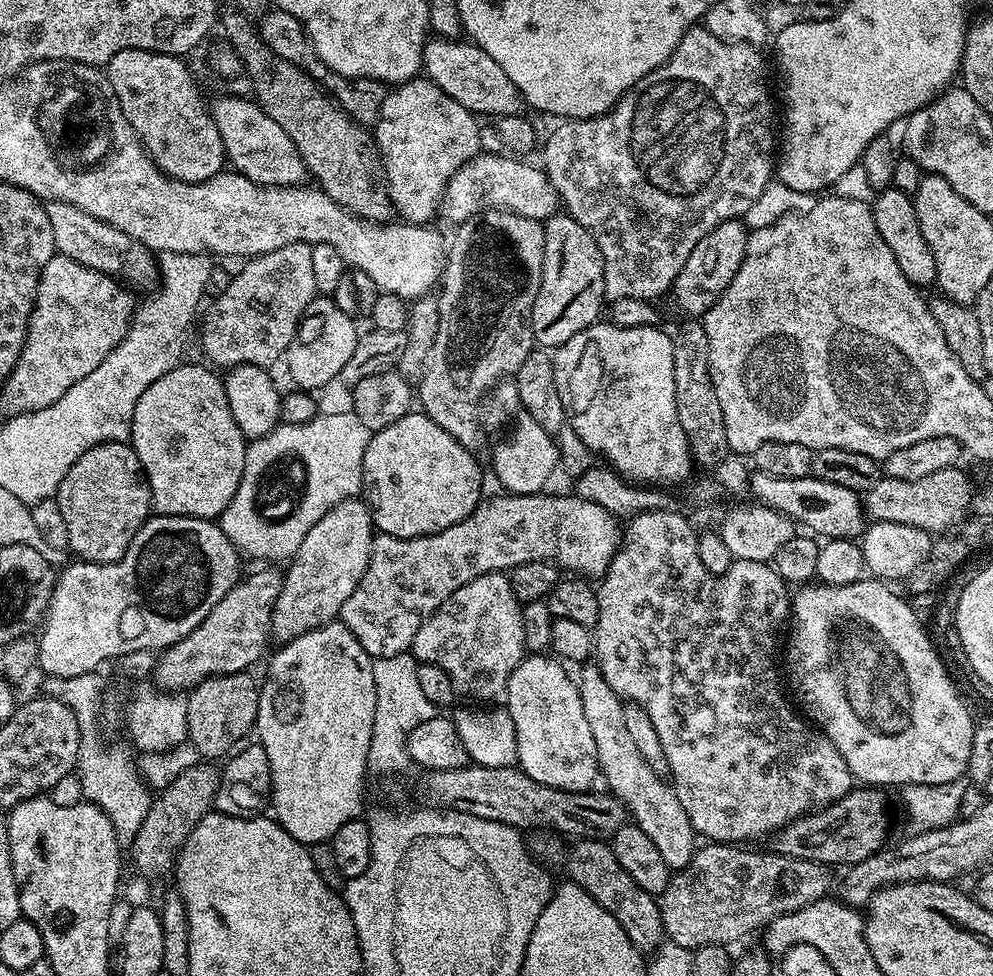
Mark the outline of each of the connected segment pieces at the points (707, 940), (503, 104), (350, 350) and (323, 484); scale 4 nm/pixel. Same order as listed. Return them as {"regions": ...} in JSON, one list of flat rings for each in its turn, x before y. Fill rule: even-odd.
{"regions":[[[708,842,697,847,685,868,671,873,666,890,658,897,664,934,671,943,693,950,707,944,732,946,735,940,750,935,755,928,763,929,774,918,790,914,802,906,810,906,810,902,823,900,829,895,829,869,825,865,813,860,782,856,775,850,743,852,744,850,734,844]],[[432,38,424,46,423,71,427,79,432,80,454,98,466,110,474,114,485,112,490,118,497,118,504,115,521,115,525,107,524,97,506,78,506,70,486,54,478,45,469,42,464,38]],[[317,295,316,299,306,306,304,317,300,319,298,330,290,342,286,353,286,364,292,371,292,380,297,389,317,390,323,384,335,381,339,377,342,366,350,362,350,354,354,354,354,346,358,339,357,321,347,316,327,295]],[[350,410,344,412,328,412,318,414,310,422,301,424,279,423,276,428,262,438,251,441,245,454,245,470,242,482,230,498,230,506,218,517,220,529,230,538,230,542,245,557,253,556,260,562,276,562,272,560,291,561,298,546,310,534,310,529,326,510,338,506,338,502,351,500,361,495,364,487,362,478,362,458,366,454,369,432,362,422],[260,492,268,496,284,496,281,500,268,500,264,504,265,512,260,509]]]}

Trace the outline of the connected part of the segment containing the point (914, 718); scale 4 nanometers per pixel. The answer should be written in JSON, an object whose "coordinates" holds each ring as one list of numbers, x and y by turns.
{"coordinates":[[865,578,858,582,850,582,850,586,830,586,819,582,809,582,799,589,800,592,790,600,790,632,788,652,792,655,792,676,796,679,796,692,800,695,799,707,806,713,807,719,824,733,834,746,846,758,846,766,850,766,853,777,864,786,885,786,884,784,941,784,954,782,967,773,970,762,970,746,974,742,977,725,972,724,972,716,964,705,962,697,956,693,957,681,949,676,944,668,935,647,930,646,930,636,920,625,916,612,907,604,903,595,891,592,889,585,879,578]]}

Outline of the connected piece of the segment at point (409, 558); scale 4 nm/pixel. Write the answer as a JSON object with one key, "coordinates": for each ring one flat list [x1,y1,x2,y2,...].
{"coordinates":[[577,494,499,495,489,500,488,497,481,499,480,505,462,522,429,536,394,538,385,532,373,535,366,574,362,574,362,582,358,582,354,594,346,598,338,617,339,623,345,624,350,634,358,638,368,656,381,660,409,651,418,626,422,626,422,622,430,618,430,614,434,614,434,610,438,610,438,606,442,606,442,602,446,602,454,590,466,586,466,582,474,582,474,578,482,574,507,573,522,562,550,562,568,574,579,574,584,578,603,577,620,546,622,528,616,525,616,516,607,512,598,502,584,500]]}

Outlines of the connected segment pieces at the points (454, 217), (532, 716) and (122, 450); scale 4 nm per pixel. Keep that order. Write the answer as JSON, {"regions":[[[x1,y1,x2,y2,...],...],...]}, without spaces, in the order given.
{"regions":[[[481,154,475,156,473,160,467,160,460,169,450,178,446,186,444,196,440,199,439,215,445,216,452,226,461,224,464,220,469,220,471,216,478,215,491,208,505,208,507,212,522,214,526,218,534,218,541,222,550,216,557,215,558,197,550,178,544,172,543,167,527,164,528,160,517,158,512,154]],[[525,655,508,679,506,707,510,718,514,718,516,758,520,771,534,778,534,782,551,788,567,792,587,792,595,785,592,783,598,780,598,750,594,746,594,734,590,734,590,722,586,722,586,714,582,711,580,685,573,677,572,680,568,677,567,670,569,671,559,659,551,655]],[[106,442,86,450,66,470,54,499,62,510,62,518,66,518,71,555,89,564,120,560,153,511,152,491,148,489,136,451,128,442]]]}

